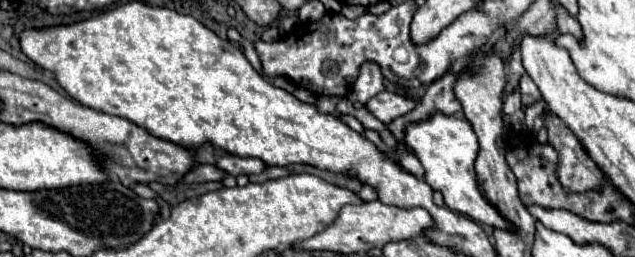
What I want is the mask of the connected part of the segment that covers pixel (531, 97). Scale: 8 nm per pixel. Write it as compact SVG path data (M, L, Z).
M523 74L523 80L521 80L521 96L523 96L523 104L525 106L531 106L531 104L541 100L539 88L535 86L535 82L527 74Z

